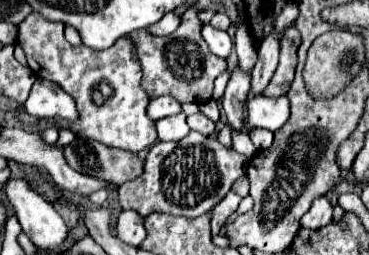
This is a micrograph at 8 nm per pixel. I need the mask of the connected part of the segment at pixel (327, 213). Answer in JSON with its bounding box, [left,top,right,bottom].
[301,196,333,230]

